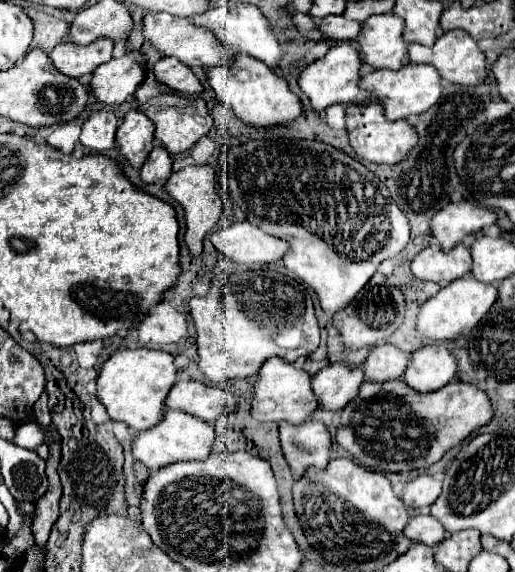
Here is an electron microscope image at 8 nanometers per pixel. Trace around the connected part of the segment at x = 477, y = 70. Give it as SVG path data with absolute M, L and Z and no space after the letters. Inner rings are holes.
M448 30L444 32L436 44L422 46L422 44L410 44L408 46L408 60L414 64L432 64L442 78L454 84L480 84L486 78L486 58L484 52L476 46L476 40L472 40L462 30Z

